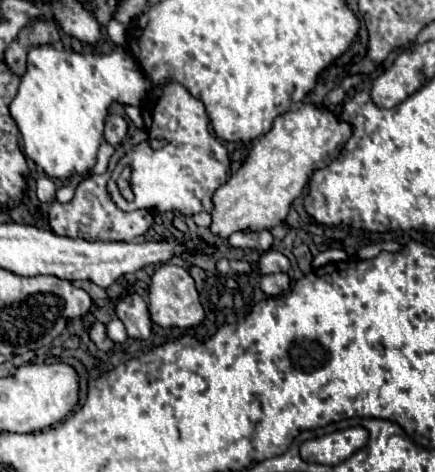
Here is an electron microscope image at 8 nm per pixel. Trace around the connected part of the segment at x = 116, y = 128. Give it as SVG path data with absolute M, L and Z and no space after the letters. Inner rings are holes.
M110 114L106 118L106 128L104 128L104 140L112 146L118 146L124 138L126 138L126 132L128 132L128 124L122 116L116 116L116 114Z

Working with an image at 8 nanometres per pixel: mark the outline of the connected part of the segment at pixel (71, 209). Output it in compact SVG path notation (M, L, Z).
M122 146L118 148L118 152L112 158L112 164L108 168L108 172L104 174L90 174L86 176L78 188L76 194L70 202L60 204L60 202L52 202L50 210L48 210L48 224L50 228L60 234L60 236L72 236L72 238L86 238L86 240L124 240L124 242L132 242L134 238L146 234L146 230L152 226L152 214L148 210L134 210L134 212L122 212L118 210L118 206L110 200L108 192L106 192L106 182L110 178L112 166L116 164L116 158L120 158L124 154Z

